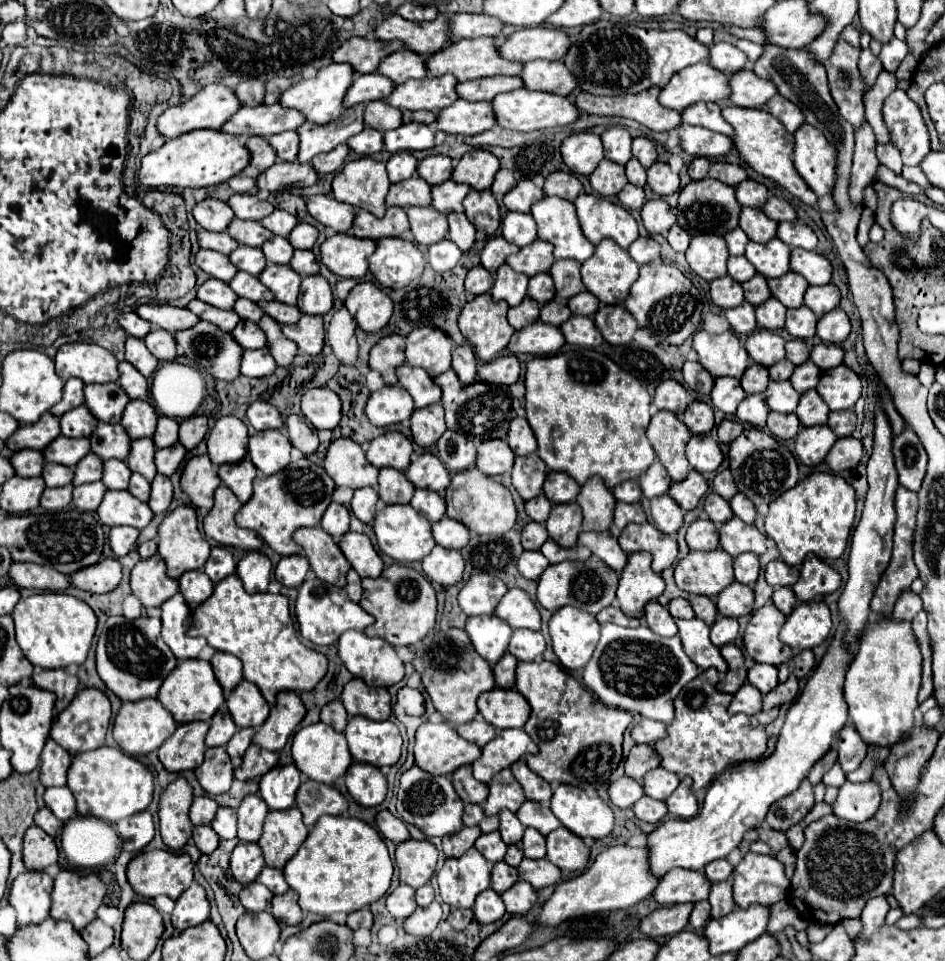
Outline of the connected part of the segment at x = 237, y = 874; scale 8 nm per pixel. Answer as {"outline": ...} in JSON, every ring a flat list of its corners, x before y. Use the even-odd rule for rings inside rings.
{"outline":[[240,842,234,850,232,850,232,858,230,858,230,870,232,876,242,884,250,884,258,878,258,874,264,868,264,856,258,844,244,844]]}

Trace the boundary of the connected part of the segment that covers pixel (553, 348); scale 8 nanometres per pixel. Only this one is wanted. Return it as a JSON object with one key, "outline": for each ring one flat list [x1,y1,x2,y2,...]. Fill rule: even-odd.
{"outline":[[540,320,514,332,508,350,510,354,532,354,532,356,552,356,564,346,564,336,560,328,548,326]]}

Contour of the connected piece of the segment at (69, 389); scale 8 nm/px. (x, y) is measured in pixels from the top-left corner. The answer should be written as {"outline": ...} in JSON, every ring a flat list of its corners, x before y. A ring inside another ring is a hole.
{"outline":[[80,378,68,380,64,386,64,398,56,406,52,406,50,412,60,418,66,410,72,410,72,408,84,404,84,392,82,390,84,390,84,382]]}

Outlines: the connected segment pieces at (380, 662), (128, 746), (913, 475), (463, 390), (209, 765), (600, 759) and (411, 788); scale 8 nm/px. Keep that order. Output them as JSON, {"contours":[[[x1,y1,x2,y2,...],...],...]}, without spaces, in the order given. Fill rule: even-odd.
{"contours":[[[344,632,338,640,338,656,352,676,362,678,368,686,392,686,404,678,404,664,396,656,394,646,382,638,368,638,364,632]],[[144,698,138,702,122,702,122,708,118,710,118,714,114,718,114,740,126,754,132,754,132,756,158,750,162,746,162,742,174,730,176,730,176,722,158,698]],[[904,428,902,434,894,436,892,452,898,472,898,482,902,482,902,486,912,492,918,492,922,486,922,478,926,474,928,456,920,438,914,434,912,428]],[[448,370,440,376,434,378,434,382,442,388,442,406,446,412,446,426,448,430,456,430,460,434,468,434,472,442,482,444,484,440,492,438,506,438,508,424,512,418,518,416,520,402,514,404,512,396,508,392,508,386,498,386,498,384,486,384,486,382,476,382,470,386,464,386,454,370]],[[208,748,204,762,194,770,200,786,208,794,224,794,234,780,234,768,224,748]],[[546,660,520,662,516,688,532,708,524,732,540,748,538,754,526,756,526,764,550,784,572,784,594,796,622,760,622,734,632,722,632,714,602,704,558,664]],[[412,766,400,776,398,786,398,802,396,810,400,818,408,824,414,824,420,828,426,836,446,836,458,832,462,824,462,810,464,802,458,798,458,794,452,788,452,782,448,776,432,776,418,766]]]}

